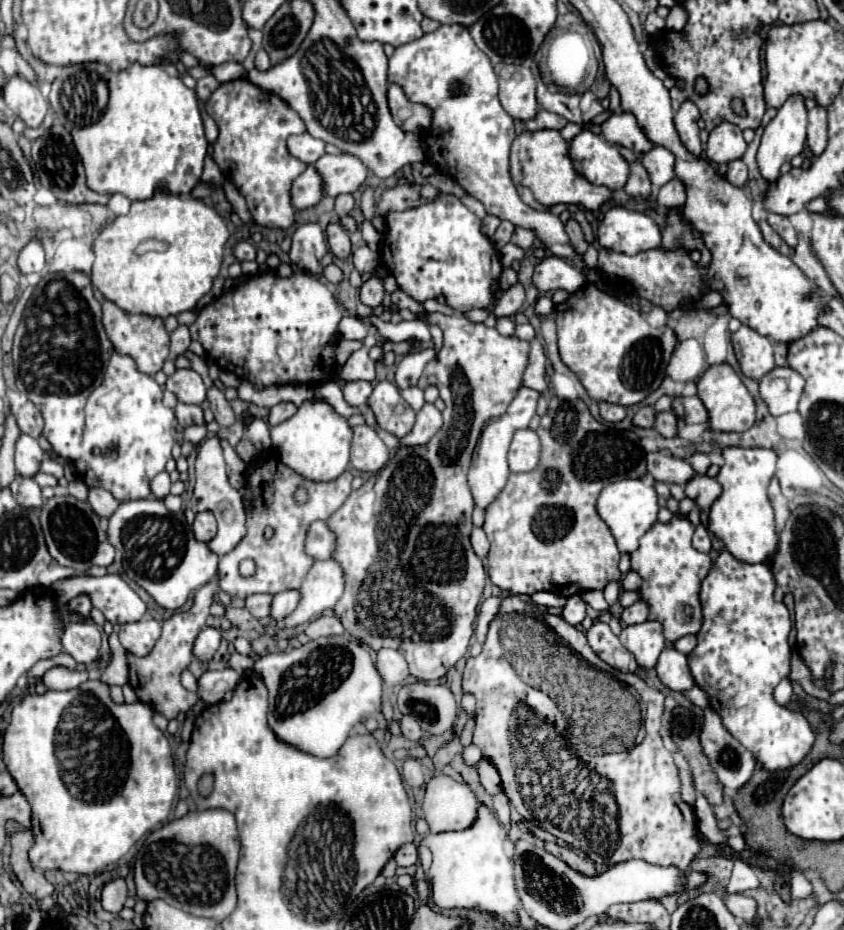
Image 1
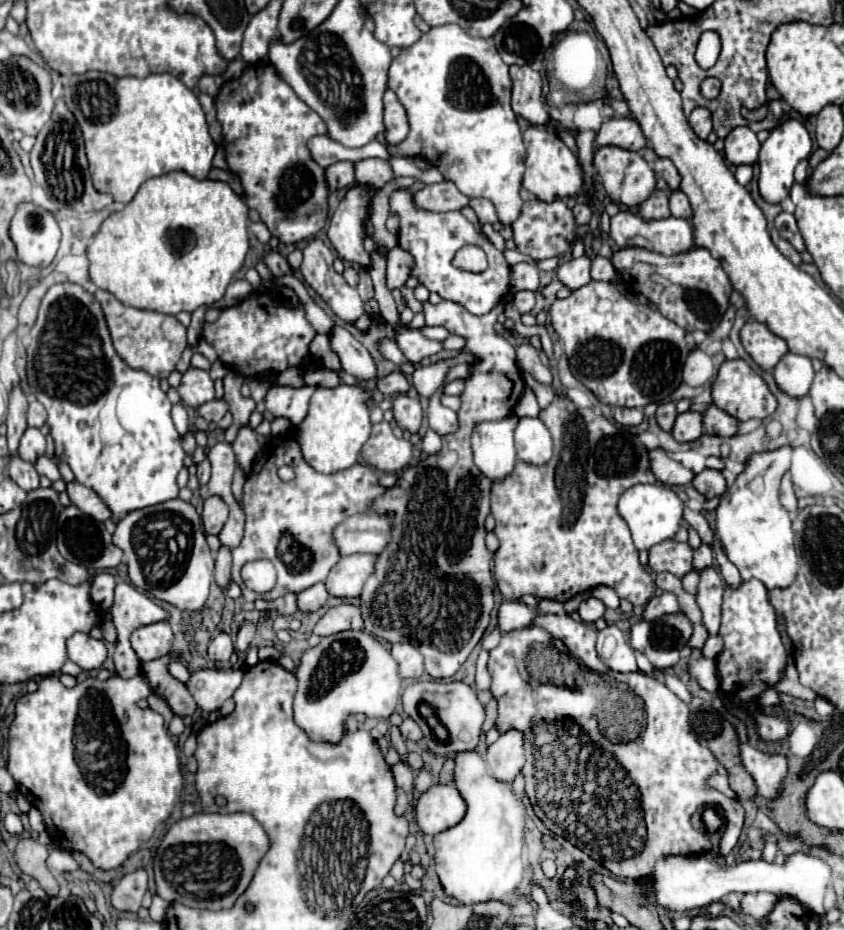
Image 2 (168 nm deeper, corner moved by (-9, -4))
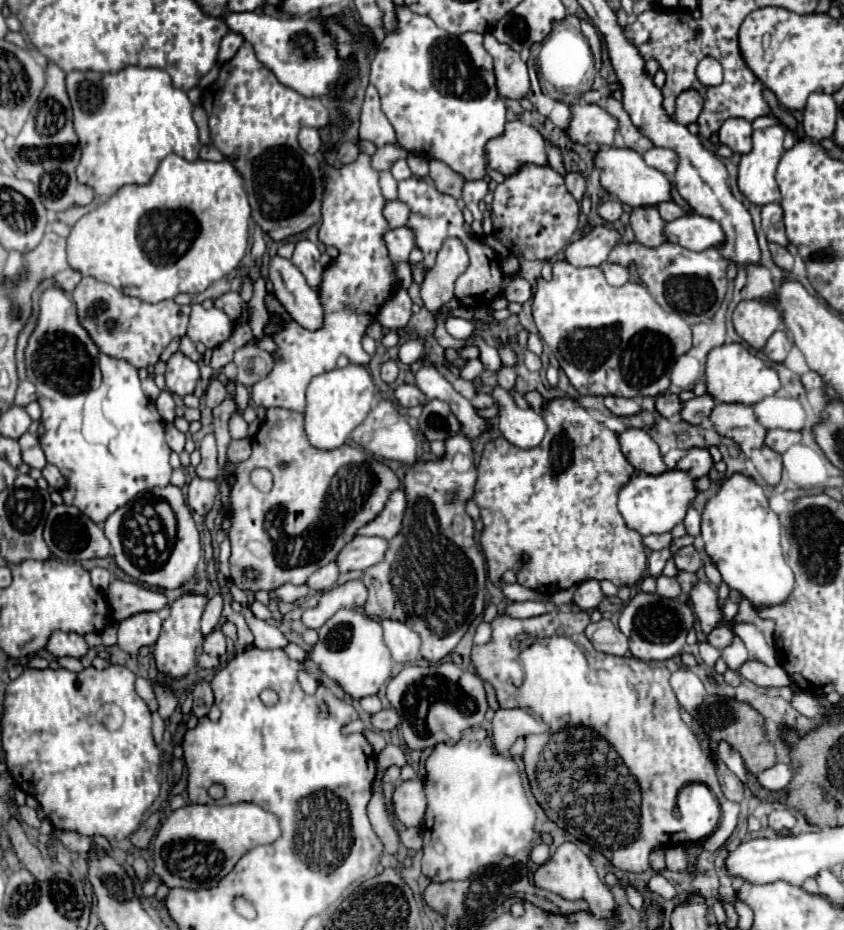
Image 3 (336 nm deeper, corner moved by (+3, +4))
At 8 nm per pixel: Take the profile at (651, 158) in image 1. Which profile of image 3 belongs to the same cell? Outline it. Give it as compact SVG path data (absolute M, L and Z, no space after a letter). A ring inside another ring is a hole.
M652 147L648 153L644 153L644 161L650 167L660 169L662 173L668 173L668 175L674 175L678 167L678 155L666 147Z

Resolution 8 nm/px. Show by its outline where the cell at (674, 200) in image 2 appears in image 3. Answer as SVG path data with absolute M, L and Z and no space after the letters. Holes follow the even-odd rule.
M664 203L664 205L658 205L658 213L660 213L660 217L662 217L664 221L674 221L674 219L678 219L678 217L684 215L682 207L678 207L676 203Z

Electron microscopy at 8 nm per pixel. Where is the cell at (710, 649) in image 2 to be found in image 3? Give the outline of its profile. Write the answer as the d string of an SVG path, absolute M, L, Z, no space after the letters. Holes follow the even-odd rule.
M720 627L720 629L714 629L710 635L708 635L708 643L716 649L724 649L732 643L734 639L734 633L728 629L728 627Z

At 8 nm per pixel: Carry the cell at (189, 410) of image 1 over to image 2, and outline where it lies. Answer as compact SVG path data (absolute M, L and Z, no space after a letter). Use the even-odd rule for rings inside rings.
M214 399L214 401L208 401L208 403L200 405L200 407L196 409L196 415L204 417L208 423L212 423L212 421L216 421L216 423L218 423L218 421L224 417L224 413L226 413L226 411L228 411L226 403L224 403L224 401Z

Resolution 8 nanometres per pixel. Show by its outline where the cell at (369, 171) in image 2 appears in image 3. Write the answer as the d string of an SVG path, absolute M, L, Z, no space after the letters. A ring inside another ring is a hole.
M388 143L388 145L384 145L384 147L378 147L378 151L374 153L374 157L372 157L372 167L376 169L376 171L386 171L386 169L390 169L392 165L394 165L394 161L398 161L398 159L406 159L410 153L404 149L404 147L400 147L398 143Z

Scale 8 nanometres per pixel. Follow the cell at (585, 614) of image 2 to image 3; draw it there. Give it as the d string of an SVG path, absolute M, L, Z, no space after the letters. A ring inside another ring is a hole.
M590 579L582 585L578 585L574 591L574 603L584 611L596 609L602 599L604 599L604 593L600 589L600 581L596 581L596 579Z

